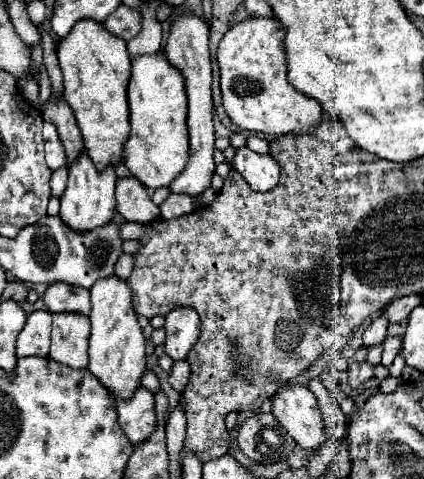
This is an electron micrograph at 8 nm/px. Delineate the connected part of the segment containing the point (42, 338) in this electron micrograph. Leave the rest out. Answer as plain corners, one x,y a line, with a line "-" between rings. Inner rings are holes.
34,311
28,319
24,329
16,341
18,357
48,357
50,349
50,329
52,329
52,315
48,311

